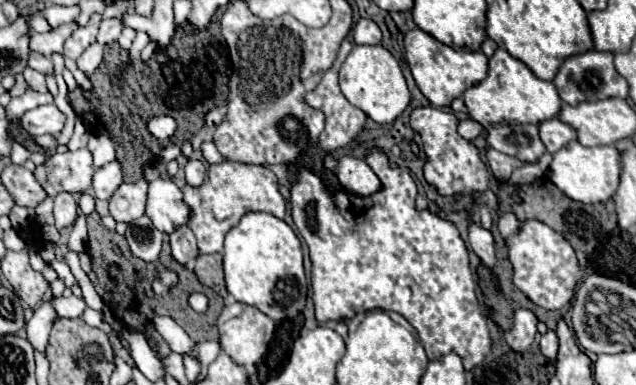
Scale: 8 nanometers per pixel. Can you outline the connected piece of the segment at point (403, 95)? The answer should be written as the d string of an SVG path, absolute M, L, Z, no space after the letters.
M381 44L353 46L351 54L347 56L347 60L339 70L339 86L343 96L353 106L363 110L369 118L373 118L379 124L391 124L409 106L409 100L411 100L399 62Z

